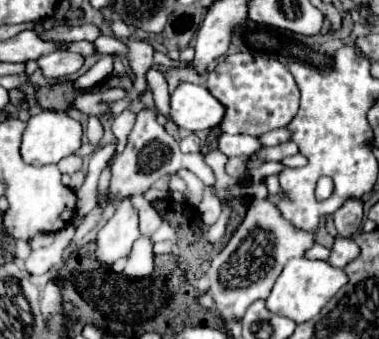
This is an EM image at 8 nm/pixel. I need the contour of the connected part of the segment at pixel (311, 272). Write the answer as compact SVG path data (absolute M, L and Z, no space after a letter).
M297 257L291 259L281 275L277 277L271 295L267 297L265 305L271 313L275 315L283 315L293 319L295 323L305 323L309 319L313 319L315 315L319 315L319 311L323 309L323 305L347 283L347 275L343 275L343 269L331 267L327 261L311 261L307 257Z

